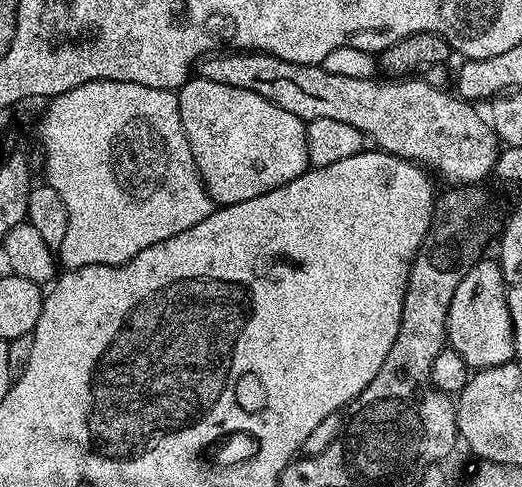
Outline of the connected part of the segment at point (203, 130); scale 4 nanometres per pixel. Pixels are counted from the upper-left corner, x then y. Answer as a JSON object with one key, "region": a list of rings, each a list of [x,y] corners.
{"region":[[[202,78],[188,79],[178,89],[177,95],[181,126],[185,126],[185,138],[189,138],[193,162],[216,205],[249,202],[249,198],[257,198],[257,194],[269,194],[269,190],[277,190],[277,186],[285,186],[285,182],[293,182],[293,178],[307,171],[307,124],[297,118],[297,114],[281,110],[281,106],[261,98],[261,94],[253,94],[253,90],[221,86],[221,82],[209,82]]]}

